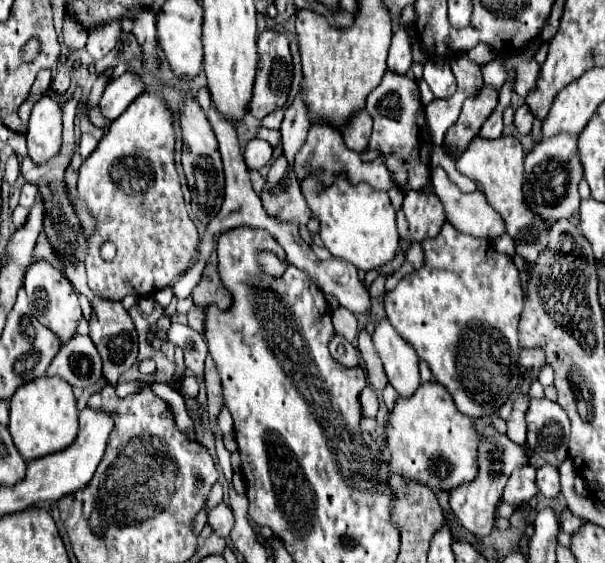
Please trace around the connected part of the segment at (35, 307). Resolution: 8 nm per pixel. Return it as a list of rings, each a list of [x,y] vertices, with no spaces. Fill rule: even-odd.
[[[36,259],[28,271],[26,271],[26,277],[24,277],[24,289],[28,293],[28,299],[30,299],[30,309],[32,309],[32,315],[48,329],[52,329],[60,339],[62,343],[66,343],[74,333],[76,333],[76,321],[80,319],[82,311],[80,311],[80,303],[78,303],[78,295],[74,291],[74,287],[70,285],[70,281],[66,279],[66,275],[50,265],[46,259]]]

